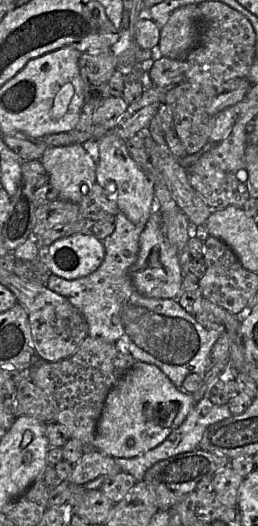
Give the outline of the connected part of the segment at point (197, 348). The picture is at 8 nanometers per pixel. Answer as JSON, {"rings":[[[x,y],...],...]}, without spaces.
{"rings":[[[123,213],[115,216],[113,233],[103,240],[105,258],[100,267],[90,275],[66,280],[51,274],[46,287],[65,297],[85,317],[88,325],[88,336],[103,339],[114,344],[120,351],[127,352],[136,361],[155,365],[177,387],[182,389],[182,383],[189,374],[199,374],[203,377],[212,365],[211,350],[220,334],[209,330],[197,322],[193,315],[184,310],[177,299],[149,298],[139,293],[131,281],[131,268],[139,253],[139,238],[146,223],[133,223]]]}

